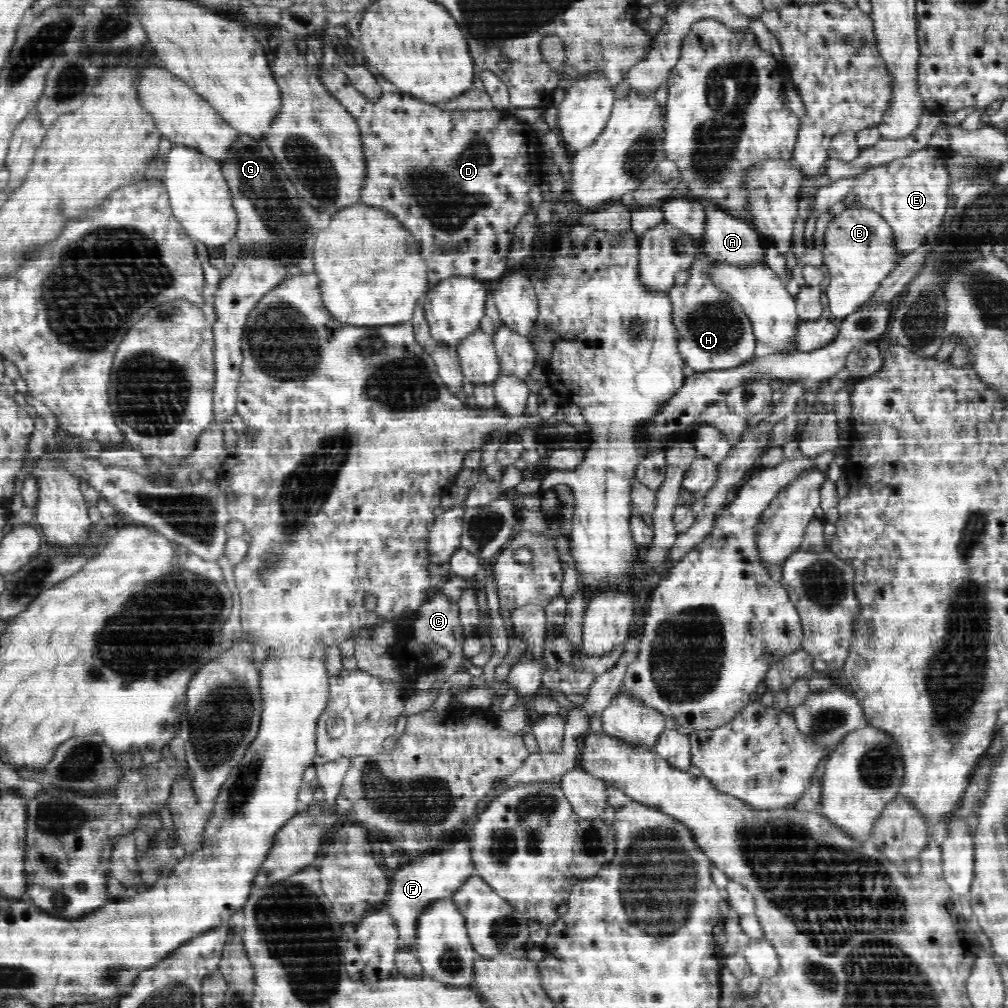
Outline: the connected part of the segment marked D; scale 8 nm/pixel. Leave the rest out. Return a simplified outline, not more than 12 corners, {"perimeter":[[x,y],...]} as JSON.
{"perimeter":[[319,71],[358,120],[361,203],[428,287],[502,278],[540,180],[513,113]]}

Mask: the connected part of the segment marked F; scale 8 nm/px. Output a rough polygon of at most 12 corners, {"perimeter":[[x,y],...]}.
{"perimeter":[[468,838],[392,878],[388,912],[402,944],[418,916],[475,875]]}

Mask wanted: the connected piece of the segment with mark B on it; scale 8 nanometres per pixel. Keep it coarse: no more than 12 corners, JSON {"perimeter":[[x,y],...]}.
{"perimeter":[[854,203],[822,250],[831,319],[870,302],[900,258],[883,216]]}

